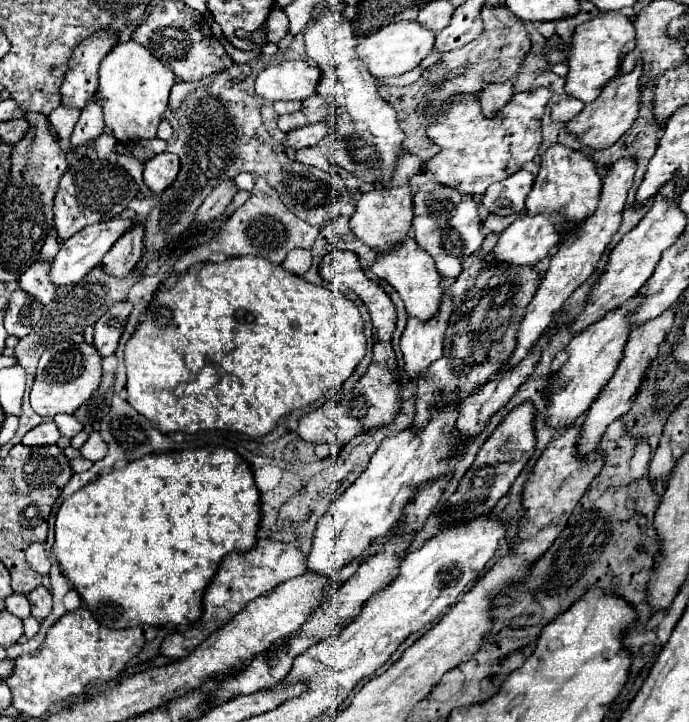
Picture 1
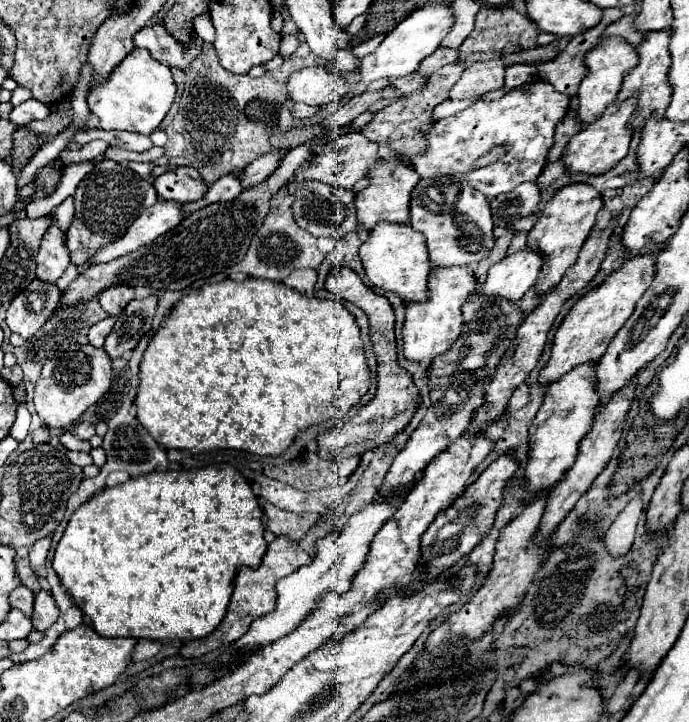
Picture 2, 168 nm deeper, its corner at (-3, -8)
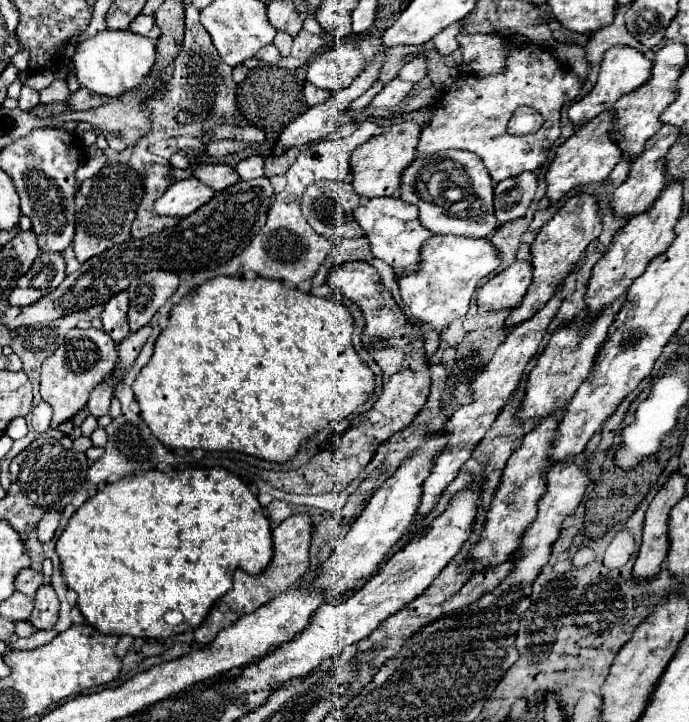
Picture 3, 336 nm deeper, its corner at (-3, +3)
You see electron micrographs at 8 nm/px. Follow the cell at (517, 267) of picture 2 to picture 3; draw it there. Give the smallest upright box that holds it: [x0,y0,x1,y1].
[476,262,532,312]

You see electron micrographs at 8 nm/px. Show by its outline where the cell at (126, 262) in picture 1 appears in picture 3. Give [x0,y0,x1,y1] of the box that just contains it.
[102,292,128,344]

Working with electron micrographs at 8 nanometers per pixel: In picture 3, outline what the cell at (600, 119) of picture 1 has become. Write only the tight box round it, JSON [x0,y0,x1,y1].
[546,112,622,204]

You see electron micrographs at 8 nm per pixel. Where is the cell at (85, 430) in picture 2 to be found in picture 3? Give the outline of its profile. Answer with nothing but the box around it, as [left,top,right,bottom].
[88,380,114,418]

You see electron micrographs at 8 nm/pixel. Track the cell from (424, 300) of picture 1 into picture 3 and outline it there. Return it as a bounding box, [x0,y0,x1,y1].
[354,198,432,272]

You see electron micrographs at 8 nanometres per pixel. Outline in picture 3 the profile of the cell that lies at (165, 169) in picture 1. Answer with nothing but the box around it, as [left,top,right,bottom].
[194,164,240,192]

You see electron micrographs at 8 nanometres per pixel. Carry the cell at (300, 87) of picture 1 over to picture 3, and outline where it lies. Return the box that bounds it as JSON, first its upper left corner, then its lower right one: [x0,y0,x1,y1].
[306,42,364,92]

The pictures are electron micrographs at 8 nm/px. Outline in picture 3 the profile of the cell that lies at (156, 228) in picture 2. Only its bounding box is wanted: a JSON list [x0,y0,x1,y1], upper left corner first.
[154,178,216,218]

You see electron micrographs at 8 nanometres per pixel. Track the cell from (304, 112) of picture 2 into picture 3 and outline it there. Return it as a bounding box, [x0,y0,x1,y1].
[304,84,330,106]

